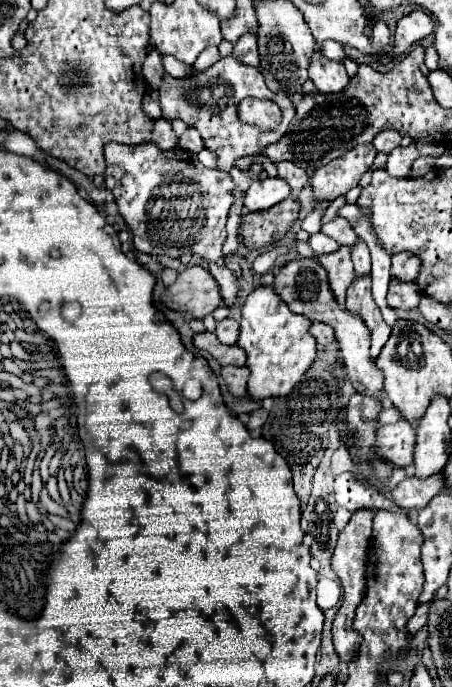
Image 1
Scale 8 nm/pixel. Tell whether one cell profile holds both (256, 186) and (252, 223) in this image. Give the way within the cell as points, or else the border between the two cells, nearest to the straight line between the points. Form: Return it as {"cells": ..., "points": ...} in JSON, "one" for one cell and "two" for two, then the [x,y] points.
{"cells":"two","points":[[248,211],[255,213],[257,212],[257,210],[266,210],[269,209],[271,206],[277,205],[279,202],[285,201],[287,198],[292,197]]}

